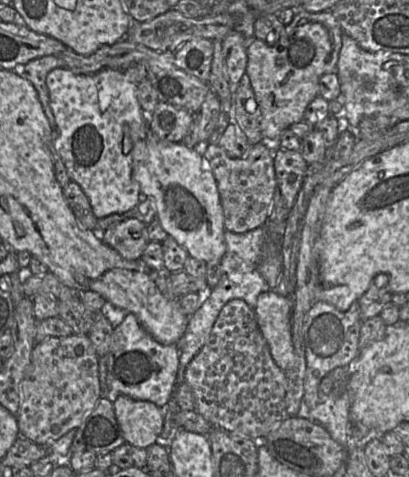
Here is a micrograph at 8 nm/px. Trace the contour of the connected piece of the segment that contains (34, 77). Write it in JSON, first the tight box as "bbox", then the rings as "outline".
{"bbox":[16,55,66,143],"outline":[[[49,55],[31,60],[16,71],[21,77],[29,81],[38,93],[45,115],[52,129],[52,143],[56,137],[56,122],[49,104],[49,92],[46,85],[48,73],[55,68],[66,68],[66,64],[58,56]]]}

